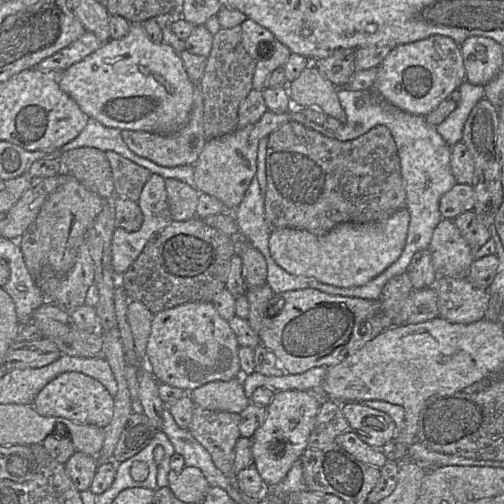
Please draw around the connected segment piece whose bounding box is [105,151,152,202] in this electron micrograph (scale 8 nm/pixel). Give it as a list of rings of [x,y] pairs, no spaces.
[[[106,151],[110,163],[115,194],[138,202],[152,173],[114,151]]]

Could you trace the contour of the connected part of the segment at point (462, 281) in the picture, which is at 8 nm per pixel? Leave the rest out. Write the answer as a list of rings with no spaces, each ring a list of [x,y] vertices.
[[[437,277],[432,287],[437,294],[440,318],[460,324],[484,318],[488,291],[475,287],[466,277]]]

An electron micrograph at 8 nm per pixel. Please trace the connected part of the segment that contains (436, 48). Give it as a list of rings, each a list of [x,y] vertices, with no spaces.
[[[441,35],[394,47],[377,68],[375,93],[404,112],[424,117],[466,80],[460,45]]]

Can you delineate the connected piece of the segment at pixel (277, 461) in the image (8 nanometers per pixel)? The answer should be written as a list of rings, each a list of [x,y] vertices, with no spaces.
[[[288,390],[274,394],[270,404],[266,407],[263,424],[251,438],[251,466],[258,471],[265,488],[280,483],[286,477],[291,466],[301,459],[315,426],[321,405],[322,401],[309,392]]]

